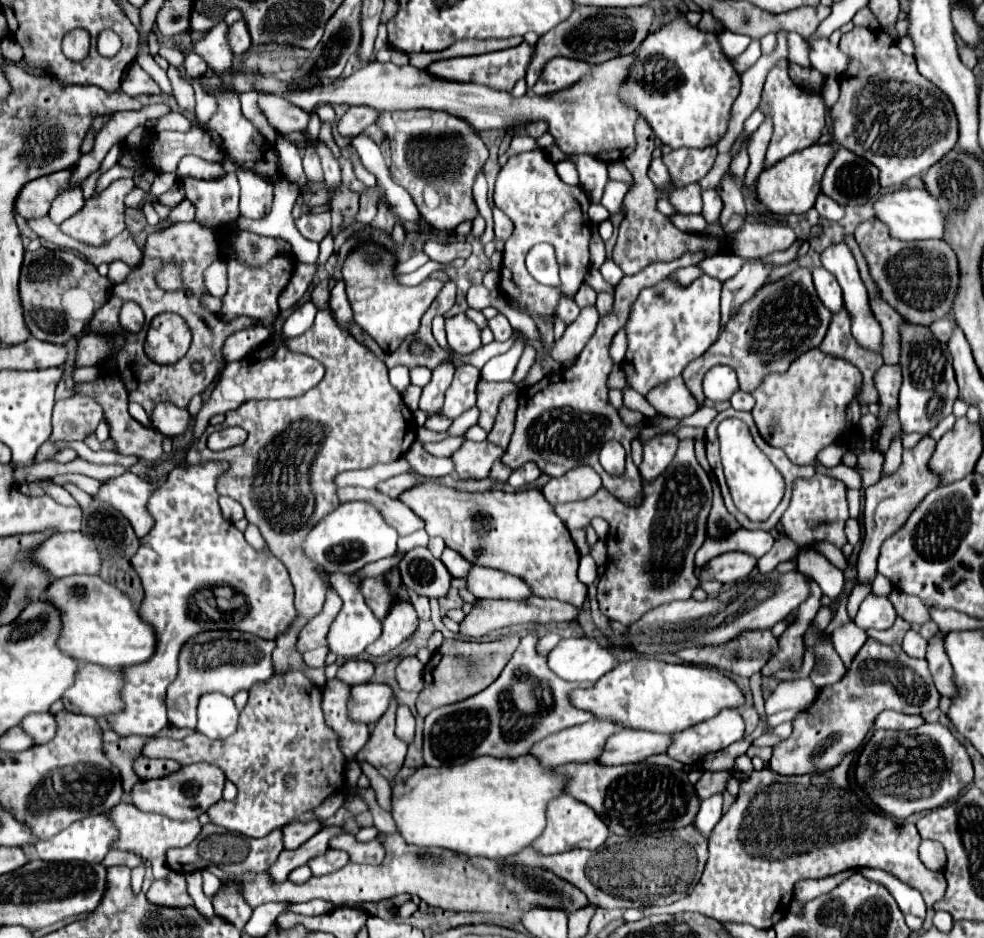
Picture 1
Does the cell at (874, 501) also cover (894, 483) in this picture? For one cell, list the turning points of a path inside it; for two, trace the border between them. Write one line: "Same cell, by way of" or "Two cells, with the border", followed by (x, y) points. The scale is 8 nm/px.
Same cell, by way of (879, 486)

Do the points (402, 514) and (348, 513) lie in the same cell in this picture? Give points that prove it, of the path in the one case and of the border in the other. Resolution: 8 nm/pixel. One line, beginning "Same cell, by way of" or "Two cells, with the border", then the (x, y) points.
Two cells, with the border (342, 503), (362, 500), (376, 505), (385, 517), (385, 520), (397, 530), (400, 537)

